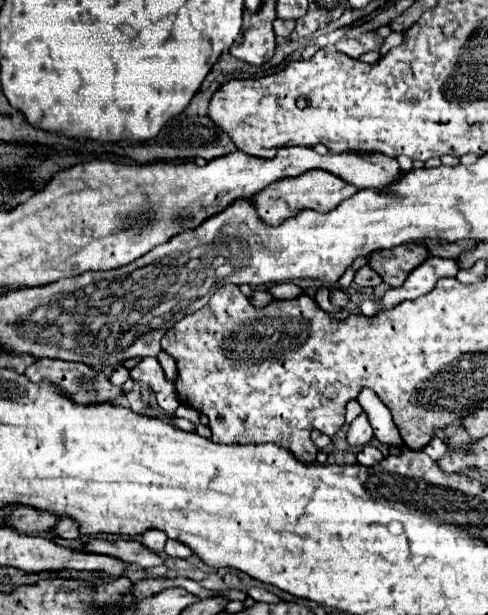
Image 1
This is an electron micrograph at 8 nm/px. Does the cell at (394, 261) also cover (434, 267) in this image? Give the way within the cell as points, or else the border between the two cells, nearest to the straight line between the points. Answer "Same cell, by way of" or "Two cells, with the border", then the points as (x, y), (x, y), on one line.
Two cells, with the border (392, 287), (398, 288), (402, 286), (407, 276), (417, 266), (425, 262), (430, 255)

